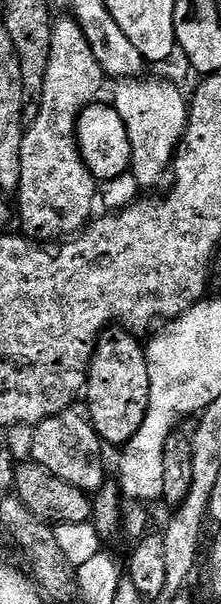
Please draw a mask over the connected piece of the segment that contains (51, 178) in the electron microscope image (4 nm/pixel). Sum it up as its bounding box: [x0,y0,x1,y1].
[17,16,105,244]

